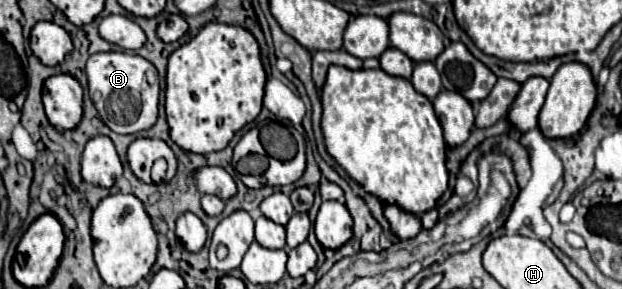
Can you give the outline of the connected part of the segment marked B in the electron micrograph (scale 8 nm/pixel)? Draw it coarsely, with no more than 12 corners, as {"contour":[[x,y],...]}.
{"contour":[[126,51],[86,63],[90,99],[114,133],[156,123],[160,83]]}

